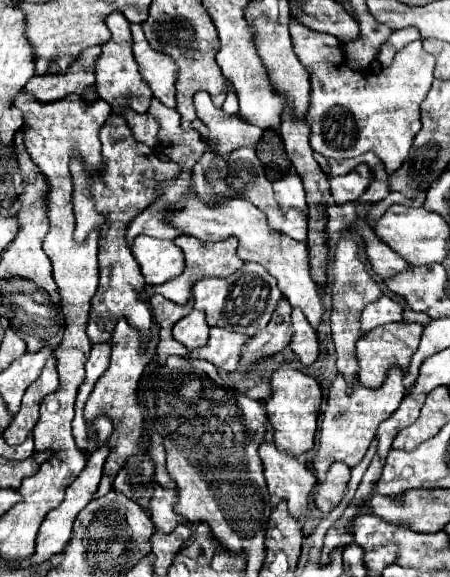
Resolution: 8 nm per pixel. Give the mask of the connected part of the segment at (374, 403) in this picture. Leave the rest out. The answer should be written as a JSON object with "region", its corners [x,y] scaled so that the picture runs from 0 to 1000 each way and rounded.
{"region":[[[878,638],[864,645],[856,666],[838,676],[820,676],[802,666],[789,666],[784,679],[771,683],[771,662],[749,652],[740,669],[736,669],[736,679],[731,679],[731,690],[727,690],[727,707],[722,707],[722,718],[718,718],[718,735],[713,735],[713,759],[709,759],[709,783],[696,797],[696,811],[700,818],[709,821],[722,821],[740,801],[767,801],[776,811],[793,808],[824,763],[833,759],[833,749],[838,749],[838,738],[860,728],[891,700],[896,686],[900,686],[900,676],[896,676],[896,648]]]}

